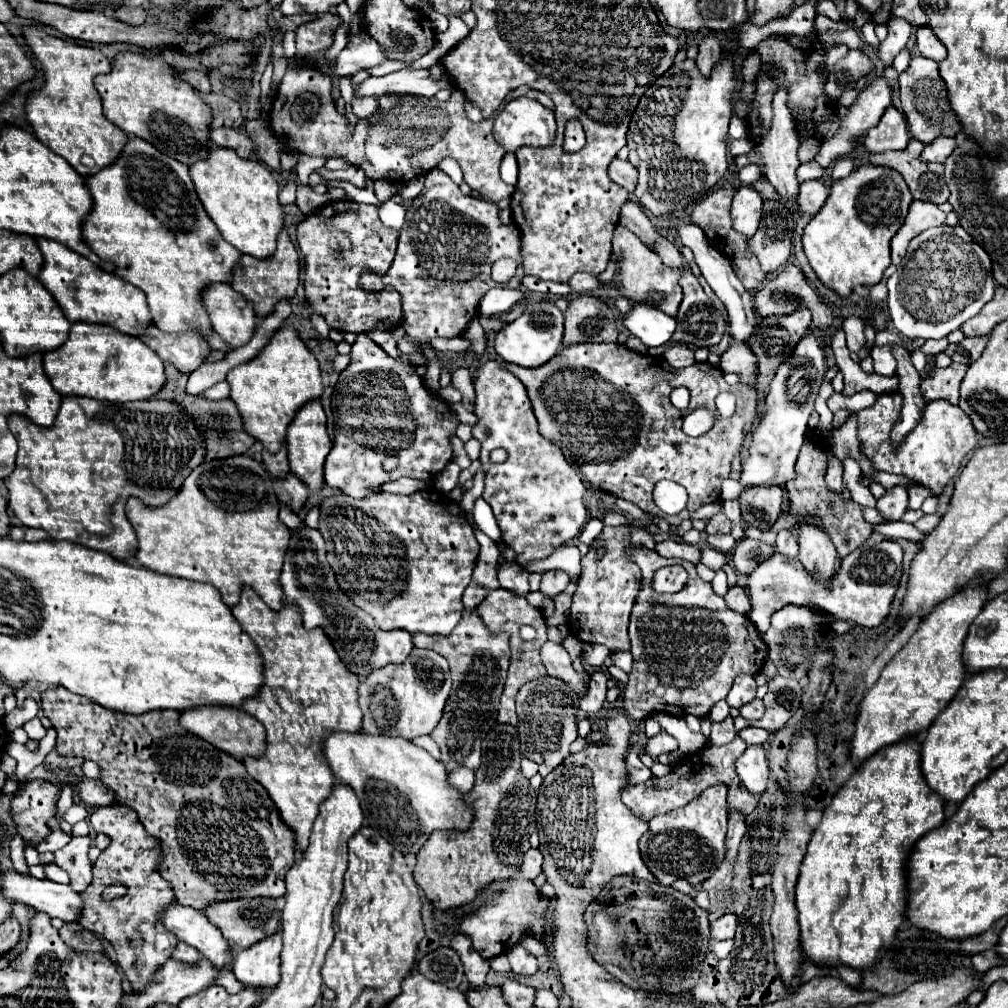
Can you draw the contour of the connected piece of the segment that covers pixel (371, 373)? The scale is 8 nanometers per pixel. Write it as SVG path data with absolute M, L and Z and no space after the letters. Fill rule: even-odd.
M358 334L358 340L350 352L350 366L340 372L338 384L332 394L332 412L334 412L334 446L324 464L324 480L328 486L340 488L352 498L364 498L384 482L398 480L402 476L418 480L434 480L446 464L452 462L450 436L456 432L458 420L452 416L448 404L428 392L422 384L422 378L416 374L416 368L400 358L390 358L376 342L366 334ZM384 456L400 456L400 466L392 472L382 470Z

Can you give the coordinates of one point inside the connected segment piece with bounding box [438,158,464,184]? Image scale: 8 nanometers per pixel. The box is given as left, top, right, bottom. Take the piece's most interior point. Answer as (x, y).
(451, 168)

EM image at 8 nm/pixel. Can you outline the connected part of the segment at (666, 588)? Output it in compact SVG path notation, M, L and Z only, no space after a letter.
M660 568L654 574L654 590L666 594L666 592L678 592L682 590L682 586L686 586L688 582L688 572L684 568Z

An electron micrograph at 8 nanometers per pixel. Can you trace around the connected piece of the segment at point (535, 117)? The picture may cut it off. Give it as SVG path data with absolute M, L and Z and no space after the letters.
M516 98L504 106L504 110L494 120L494 138L506 152L516 152L522 146L546 148L554 144L556 138L556 118L554 112L544 108L540 102L530 98Z

